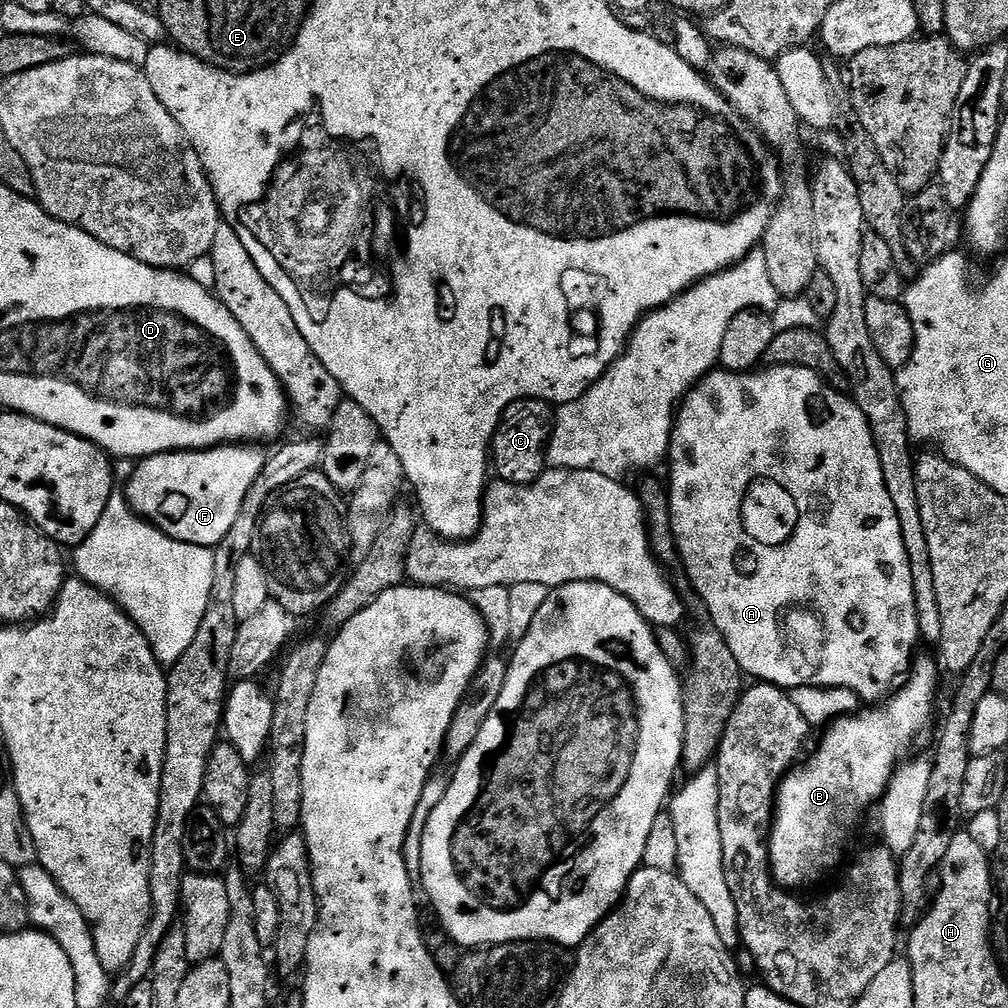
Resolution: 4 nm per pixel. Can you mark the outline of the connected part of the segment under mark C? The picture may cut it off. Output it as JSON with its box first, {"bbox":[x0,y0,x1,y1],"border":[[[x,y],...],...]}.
{"bbox":[490,400,554,484],"border":[[[519,400],[504,411],[504,417],[492,435],[490,460],[494,465],[494,472],[499,479],[511,484],[533,484],[546,471],[546,457],[548,455],[548,440],[552,437],[554,427],[554,408],[546,400]]]}

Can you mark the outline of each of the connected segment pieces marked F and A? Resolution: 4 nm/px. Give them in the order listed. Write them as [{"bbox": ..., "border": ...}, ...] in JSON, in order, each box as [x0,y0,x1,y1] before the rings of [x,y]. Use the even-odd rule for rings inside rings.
[{"bbox":[128,444,266,549],"border":[[[226,444],[218,448],[145,456],[128,479],[128,505],[170,539],[213,549],[230,534],[230,526],[234,526],[242,502],[246,502],[246,493],[254,486],[254,478],[262,474],[266,456],[256,448],[259,447]]]},{"bbox":[666,366,920,702],"border":[[[768,366],[768,367],[765,367],[765,369],[766,369],[766,370],[765,370],[765,372],[760,372],[760,371],[761,371],[761,370],[753,370],[753,371],[750,371],[750,372],[726,372],[726,371],[723,371],[723,370],[713,370],[713,371],[711,371],[711,372],[709,372],[709,373],[708,373],[708,375],[707,375],[707,376],[704,376],[704,377],[702,377],[702,379],[701,379],[701,380],[700,380],[700,382],[699,382],[699,384],[697,384],[697,385],[696,385],[696,387],[695,387],[695,388],[693,388],[693,389],[692,389],[692,391],[691,391],[691,392],[689,392],[689,393],[688,393],[688,395],[687,395],[687,396],[685,396],[685,397],[684,397],[684,399],[683,399],[683,401],[682,401],[682,403],[681,403],[681,405],[680,405],[680,407],[679,407],[679,409],[678,409],[678,411],[677,411],[677,413],[676,413],[676,419],[675,419],[675,421],[674,421],[674,423],[673,423],[673,425],[672,425],[672,445],[670,445],[670,447],[669,447],[669,448],[668,448],[668,454],[667,454],[667,459],[668,459],[668,460],[669,460],[669,461],[670,461],[670,464],[671,464],[671,460],[672,460],[672,481],[670,481],[670,482],[669,482],[669,481],[667,481],[667,484],[666,484],[666,487],[667,487],[667,490],[668,490],[668,505],[669,505],[669,506],[670,506],[670,514],[671,514],[671,515],[672,515],[672,529],[673,529],[673,530],[674,530],[674,538],[675,538],[675,539],[676,539],[676,545],[677,545],[677,546],[678,546],[678,550],[679,550],[679,551],[680,551],[680,559],[681,559],[681,560],[683,560],[683,561],[684,561],[684,573],[686,573],[686,575],[687,575],[687,576],[688,576],[688,580],[689,580],[689,581],[690,581],[690,582],[691,582],[691,584],[692,584],[692,590],[693,590],[693,591],[694,591],[694,592],[696,592],[696,593],[698,593],[698,595],[699,595],[699,596],[700,596],[700,604],[701,604],[701,605],[702,605],[702,608],[705,608],[705,610],[706,610],[706,611],[708,611],[708,616],[709,616],[709,617],[708,617],[708,616],[707,616],[707,619],[708,619],[708,620],[709,620],[709,621],[710,621],[710,623],[711,623],[711,625],[712,625],[712,627],[714,627],[714,628],[717,628],[717,629],[718,629],[718,630],[719,630],[719,632],[720,632],[720,636],[721,636],[721,637],[722,637],[722,639],[724,639],[724,641],[725,641],[725,642],[726,642],[726,646],[730,646],[730,654],[734,654],[734,658],[738,658],[738,666],[739,666],[739,667],[740,667],[740,670],[741,670],[741,672],[743,672],[743,673],[745,673],[745,674],[747,674],[747,675],[748,675],[748,676],[749,676],[749,677],[752,677],[752,676],[756,676],[756,677],[752,677],[752,678],[755,678],[755,679],[756,679],[756,680],[757,680],[757,681],[760,681],[760,682],[763,682],[763,683],[765,683],[765,684],[775,684],[775,685],[776,685],[776,687],[777,687],[777,688],[782,688],[782,689],[785,689],[785,690],[791,690],[791,689],[793,689],[793,688],[845,688],[845,689],[846,689],[846,690],[850,690],[850,691],[851,691],[851,692],[852,692],[852,693],[854,693],[854,694],[855,694],[855,695],[856,695],[856,696],[859,696],[859,697],[860,697],[860,699],[861,699],[861,701],[864,701],[864,702],[880,702],[880,701],[883,701],[883,700],[884,700],[884,699],[885,699],[885,697],[887,697],[887,696],[888,696],[888,695],[889,695],[889,693],[891,693],[891,692],[892,692],[892,691],[893,691],[893,689],[895,689],[895,688],[896,688],[896,687],[897,687],[897,685],[899,685],[899,684],[900,684],[900,683],[901,683],[901,681],[903,681],[903,680],[904,680],[904,679],[905,679],[905,677],[907,677],[907,675],[908,675],[908,673],[909,673],[909,671],[910,671],[910,669],[911,669],[911,667],[912,667],[912,665],[913,665],[913,663],[914,663],[914,655],[913,655],[913,656],[912,656],[912,651],[914,651],[914,650],[915,650],[915,648],[916,648],[916,644],[917,644],[917,645],[918,645],[918,641],[919,641],[919,640],[920,640],[920,631],[919,631],[919,630],[918,630],[918,614],[917,614],[917,613],[916,613],[916,599],[915,599],[915,598],[914,598],[914,582],[913,582],[913,581],[912,581],[912,579],[911,579],[911,578],[910,578],[910,562],[909,562],[909,561],[908,561],[908,559],[907,559],[907,558],[906,558],[906,546],[905,546],[905,545],[904,545],[904,543],[903,543],[903,542],[902,542],[902,530],[901,530],[901,529],[900,529],[900,527],[899,527],[899,526],[898,526],[898,514],[897,514],[897,513],[896,513],[896,511],[895,511],[895,510],[894,510],[894,502],[890,502],[890,490],[886,490],[886,482],[885,482],[885,481],[884,481],[884,479],[883,479],[883,478],[882,478],[882,462],[878,462],[878,450],[877,450],[877,449],[876,449],[876,447],[875,447],[875,446],[874,446],[874,438],[873,438],[873,437],[872,437],[872,431],[871,431],[871,430],[870,430],[870,426],[869,426],[869,425],[868,425],[868,423],[867,423],[867,422],[866,422],[866,418],[865,418],[865,417],[864,417],[864,415],[863,415],[863,414],[862,414],[862,410],[861,410],[861,409],[860,409],[860,407],[859,407],[859,406],[857,406],[857,404],[856,404],[856,401],[855,401],[855,400],[853,400],[853,399],[852,399],[852,397],[851,397],[851,395],[848,395],[848,394],[845,394],[845,393],[843,393],[843,392],[838,392],[838,391],[836,391],[836,389],[834,389],[834,388],[832,388],[832,387],[831,387],[831,386],[830,386],[830,385],[828,385],[828,381],[827,381],[827,380],[825,380],[825,379],[824,379],[824,377],[823,377],[823,376],[819,376],[819,374],[817,374],[817,372],[811,372],[811,370],[809,370],[809,368],[777,368],[777,367],[775,367],[775,366]]]}]

